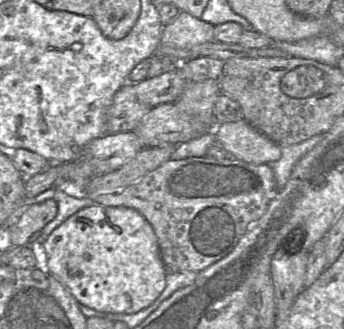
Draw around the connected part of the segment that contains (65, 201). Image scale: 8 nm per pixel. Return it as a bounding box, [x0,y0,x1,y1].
[25,187,96,242]

